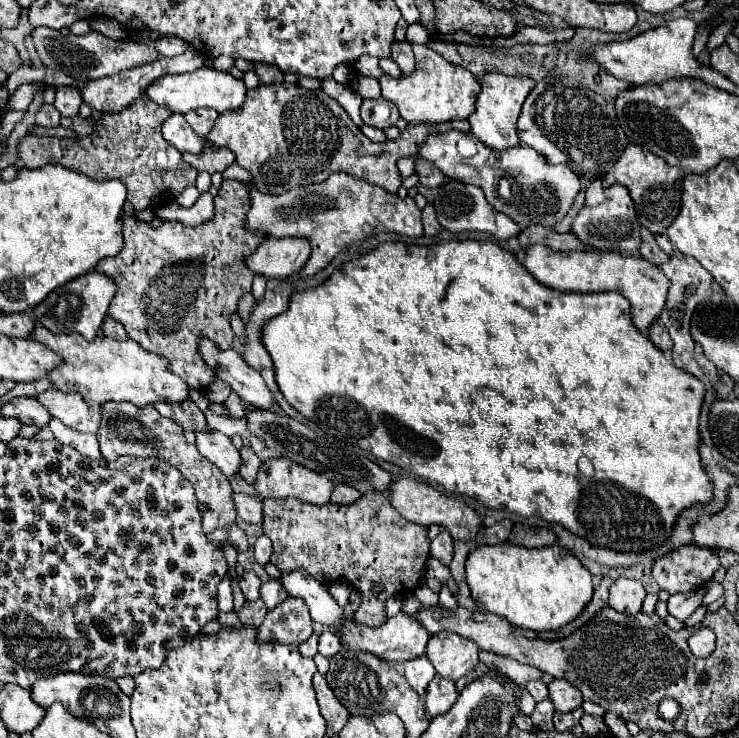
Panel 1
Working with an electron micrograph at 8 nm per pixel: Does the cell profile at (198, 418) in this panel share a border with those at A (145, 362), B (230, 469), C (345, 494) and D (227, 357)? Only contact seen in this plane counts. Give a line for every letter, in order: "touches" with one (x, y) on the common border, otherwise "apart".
A: touches (171, 403)
B: touches (204, 431)
C: apart
D: apart

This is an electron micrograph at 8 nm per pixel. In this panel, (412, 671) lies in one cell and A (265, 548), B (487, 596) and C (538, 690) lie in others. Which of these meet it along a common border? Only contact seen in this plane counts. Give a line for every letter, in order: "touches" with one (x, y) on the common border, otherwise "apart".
A: apart
B: apart
C: apart

